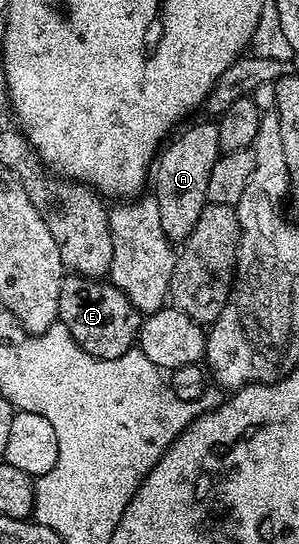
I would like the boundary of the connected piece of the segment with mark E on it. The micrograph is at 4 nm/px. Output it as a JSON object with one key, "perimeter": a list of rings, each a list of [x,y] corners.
{"perimeter":[[[80,274],[65,277],[62,292],[58,292],[58,312],[60,313],[59,321],[64,323],[64,327],[70,332],[70,336],[74,336],[76,343],[95,358],[122,356],[126,351],[137,345],[140,337],[142,314],[139,310],[136,310],[131,300],[108,280],[83,278]]]}

